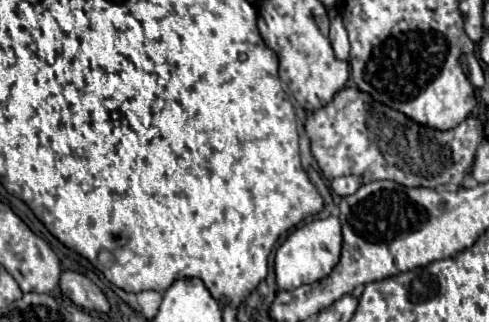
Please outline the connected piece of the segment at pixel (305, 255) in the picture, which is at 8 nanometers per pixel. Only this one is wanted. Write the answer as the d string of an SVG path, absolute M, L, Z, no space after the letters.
M330 215L326 219L310 221L298 229L294 229L286 241L276 251L276 283L278 289L296 289L304 283L316 283L320 277L326 277L336 261L340 259L340 247L342 247L342 233L340 233L340 221L338 217Z

